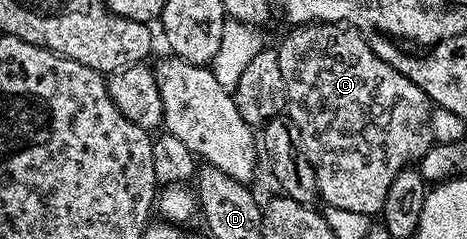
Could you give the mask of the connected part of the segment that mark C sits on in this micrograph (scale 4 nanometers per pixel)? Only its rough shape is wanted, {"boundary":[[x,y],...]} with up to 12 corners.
{"boundary":[[348,25],[276,48],[325,207],[380,216],[434,146],[423,89]]}

